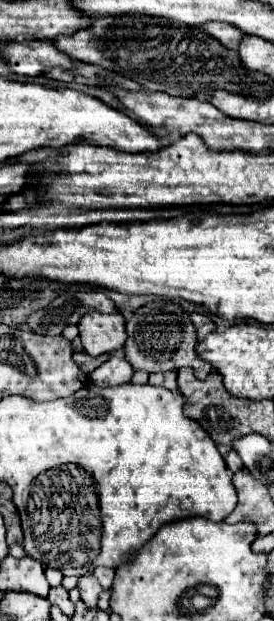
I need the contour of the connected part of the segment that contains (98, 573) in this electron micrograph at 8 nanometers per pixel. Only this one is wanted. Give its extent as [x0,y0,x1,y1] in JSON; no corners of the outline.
[93,567,115,589]

